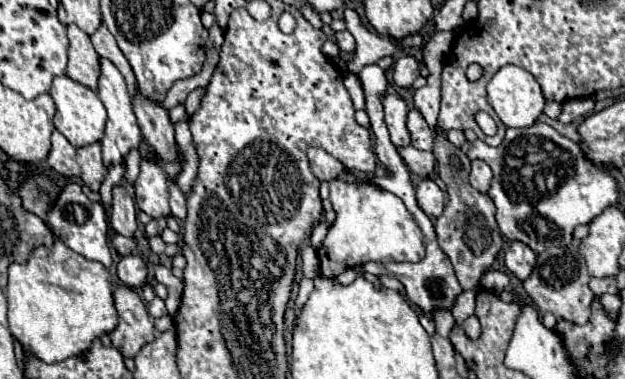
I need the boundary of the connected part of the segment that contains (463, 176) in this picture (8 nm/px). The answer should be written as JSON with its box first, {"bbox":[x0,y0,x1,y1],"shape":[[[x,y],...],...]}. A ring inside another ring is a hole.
{"bbox":[433,133,503,291],"shape":[[[443,133],[435,135],[433,155],[439,163],[439,177],[447,183],[449,203],[445,205],[443,215],[435,221],[437,231],[437,243],[441,251],[449,257],[453,263],[453,269],[457,273],[457,279],[463,287],[463,291],[475,289],[479,285],[481,275],[493,265],[495,255],[499,253],[503,239],[495,223],[495,205],[487,195],[481,195],[469,185],[469,157],[455,145],[447,141]]]}

